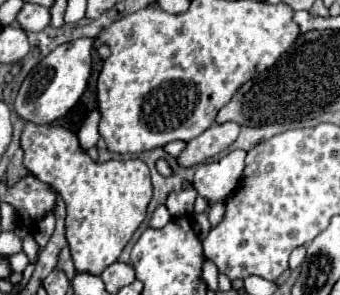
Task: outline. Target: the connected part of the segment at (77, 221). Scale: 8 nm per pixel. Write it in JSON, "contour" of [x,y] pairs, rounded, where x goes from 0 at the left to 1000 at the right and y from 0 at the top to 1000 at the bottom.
{"contour":[[[79,414],[68,434],[62,502],[74,515],[74,569],[168,644],[191,678],[197,814],[226,922],[297,936],[297,922],[350,875],[426,739],[426,705],[444,678],[444,590],[432,556],[403,536],[321,542],[303,556],[274,549],[232,495],[226,454],[185,427],[97,414]]]}

